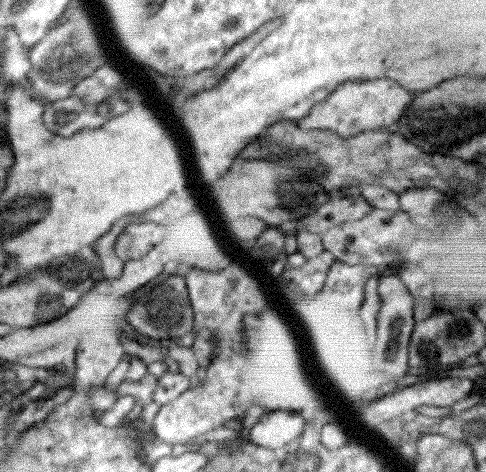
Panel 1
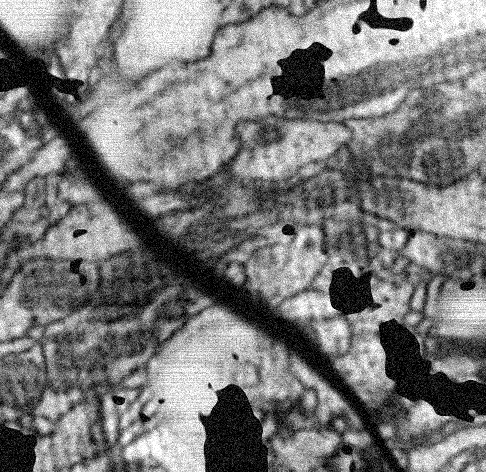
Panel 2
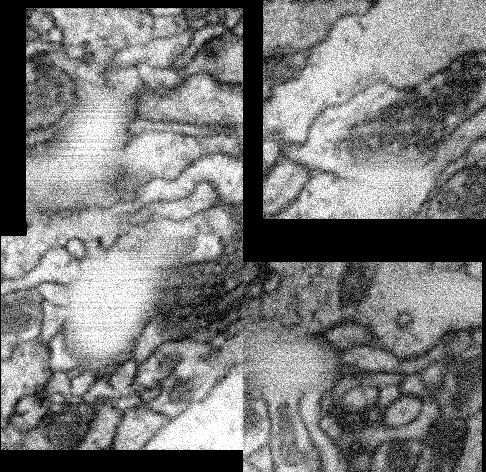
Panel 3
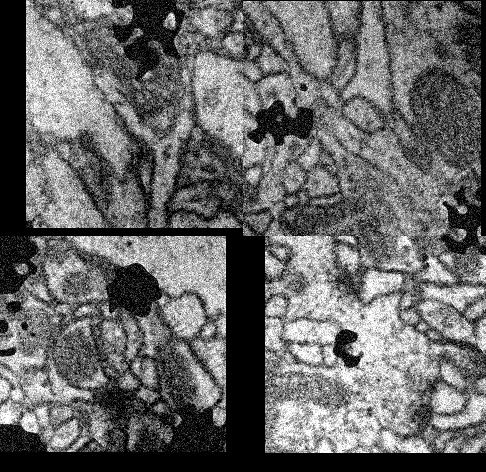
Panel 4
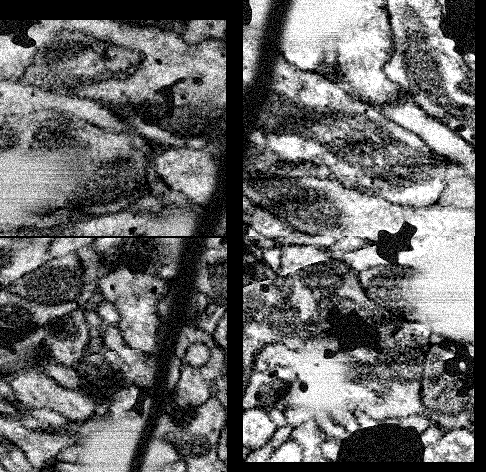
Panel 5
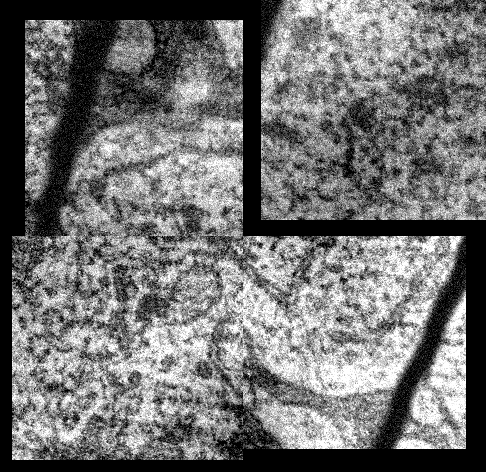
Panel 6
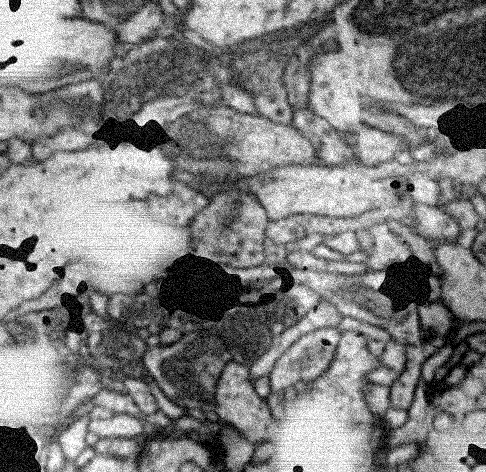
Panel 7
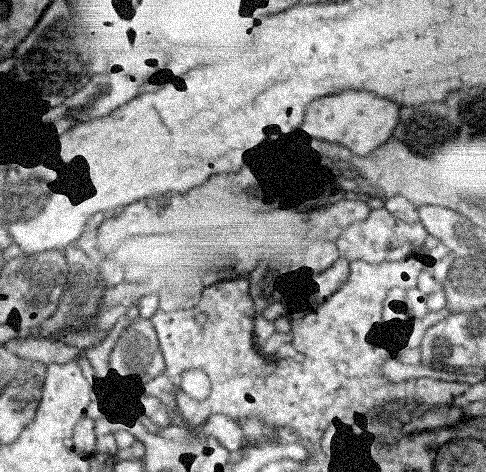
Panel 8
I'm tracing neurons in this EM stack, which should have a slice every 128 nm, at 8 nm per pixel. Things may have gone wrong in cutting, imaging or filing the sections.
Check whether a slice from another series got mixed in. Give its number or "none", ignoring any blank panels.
6

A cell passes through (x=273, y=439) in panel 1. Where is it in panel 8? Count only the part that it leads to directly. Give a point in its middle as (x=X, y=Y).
(x=255, y=457)

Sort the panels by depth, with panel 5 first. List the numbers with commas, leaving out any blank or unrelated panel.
5, 2, 8, 1, 3, 4, 7

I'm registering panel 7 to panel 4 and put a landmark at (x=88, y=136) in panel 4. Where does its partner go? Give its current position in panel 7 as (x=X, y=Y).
(x=207, y=157)

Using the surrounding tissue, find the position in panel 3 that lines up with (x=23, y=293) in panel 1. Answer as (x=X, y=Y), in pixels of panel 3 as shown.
(x=238, y=358)

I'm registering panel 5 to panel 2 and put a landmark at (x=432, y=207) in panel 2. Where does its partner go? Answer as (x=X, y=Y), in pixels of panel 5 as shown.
(x=40, y=221)

